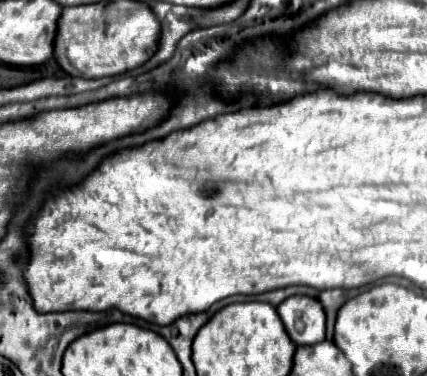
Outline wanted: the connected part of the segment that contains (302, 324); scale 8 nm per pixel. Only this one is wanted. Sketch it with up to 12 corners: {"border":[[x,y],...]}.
{"border":[[290,296],[278,306],[296,344],[326,336],[322,304],[310,296]]}

